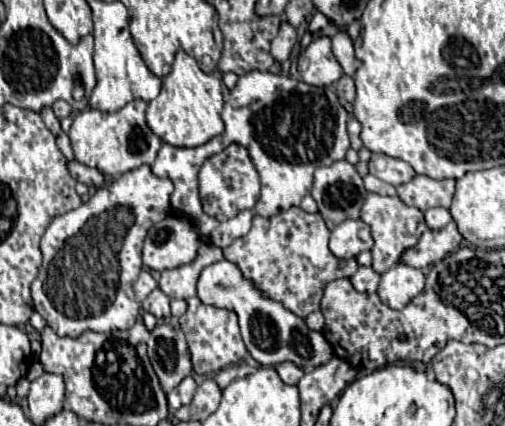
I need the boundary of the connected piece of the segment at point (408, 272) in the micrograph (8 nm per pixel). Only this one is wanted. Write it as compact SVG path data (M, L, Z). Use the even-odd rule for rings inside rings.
M396 264L388 272L382 274L378 296L384 304L388 304L394 310L404 308L416 294L420 294L424 288L424 274L418 268Z

